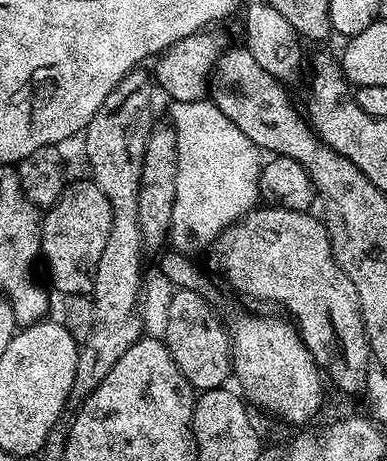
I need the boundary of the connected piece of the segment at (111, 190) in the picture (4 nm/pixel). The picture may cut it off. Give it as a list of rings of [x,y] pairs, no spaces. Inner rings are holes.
[[[150,69],[130,70],[105,96],[105,104],[97,108],[93,120],[89,120],[83,146],[87,149],[87,162],[91,165],[90,177],[105,192],[105,200],[111,205],[111,227],[109,240],[105,240],[105,249],[101,251],[101,260],[97,260],[95,282],[91,286],[89,297],[93,300],[93,332],[89,340],[79,347],[77,372],[73,380],[70,401],[84,402],[94,392],[97,384],[109,376],[109,371],[134,342],[144,333],[143,322],[139,319],[139,285],[143,278],[139,269],[143,266],[145,247],[141,236],[141,224],[137,198],[141,184],[141,168],[145,160],[145,144],[149,144],[151,130],[157,121],[157,115],[151,111],[155,102],[157,86]]]

